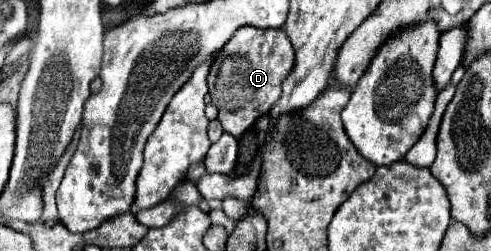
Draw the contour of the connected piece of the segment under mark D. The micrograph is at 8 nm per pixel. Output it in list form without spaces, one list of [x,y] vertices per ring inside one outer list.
[[[242,27],[236,31],[236,35],[216,53],[216,59],[212,63],[210,75],[208,75],[208,87],[212,103],[218,107],[218,121],[222,123],[226,133],[232,133],[236,139],[242,137],[244,131],[248,131],[258,117],[266,115],[272,105],[280,99],[282,93],[282,81],[288,77],[290,69],[294,65],[294,53],[292,45],[288,41],[288,35],[284,29],[256,29],[256,27]]]

